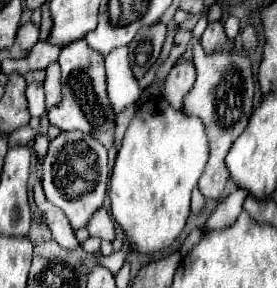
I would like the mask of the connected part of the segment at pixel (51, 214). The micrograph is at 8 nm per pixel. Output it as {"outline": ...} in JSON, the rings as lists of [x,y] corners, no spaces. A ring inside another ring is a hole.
{"outline":[[[36,180],[36,184],[34,184],[34,202],[36,202],[38,210],[42,212],[46,224],[50,226],[54,240],[58,240],[58,244],[62,244],[62,248],[72,250],[72,248],[80,246],[80,242],[76,240],[74,230],[70,228],[70,222],[66,220],[64,212],[46,200],[44,188],[42,188],[40,180]]]}

